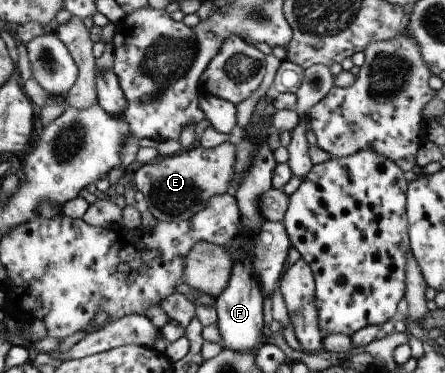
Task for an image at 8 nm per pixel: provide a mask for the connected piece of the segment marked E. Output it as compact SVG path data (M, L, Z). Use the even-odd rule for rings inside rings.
M229 141L214 147L193 145L173 155L160 157L141 166L131 175L132 185L141 190L148 209L161 222L188 221L200 210L205 210L211 198L232 192L233 166L237 148Z

